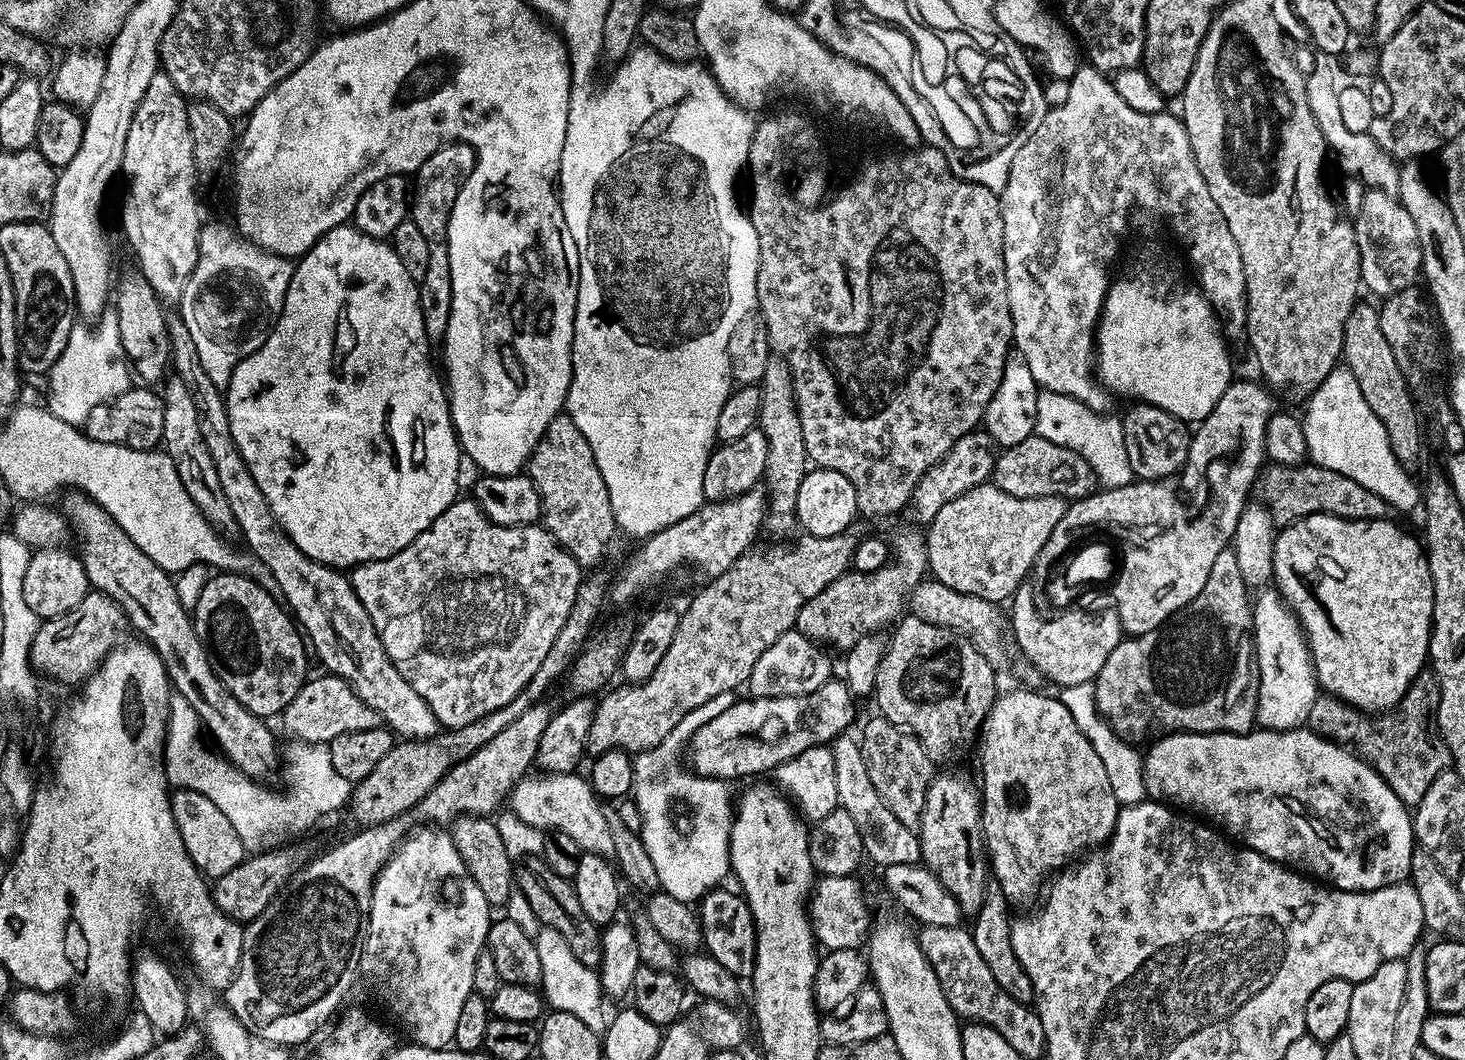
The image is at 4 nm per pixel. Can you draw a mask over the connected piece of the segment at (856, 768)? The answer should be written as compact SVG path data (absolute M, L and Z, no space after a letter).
M845 734L836 737L830 749L834 758L839 807L844 808L850 814L850 818L857 823L867 859L878 864L880 868L919 863L921 861L919 835L898 821L881 795L874 789L870 774L866 771L865 760L861 756L859 741L853 735Z

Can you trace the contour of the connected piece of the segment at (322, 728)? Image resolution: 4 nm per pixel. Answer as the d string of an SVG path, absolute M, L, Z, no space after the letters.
M323 674L317 680L309 679L300 687L298 694L286 705L282 721L293 732L297 741L305 744L331 742L338 734L374 730L381 727L382 721L374 709L366 706L362 698L345 682L341 676Z

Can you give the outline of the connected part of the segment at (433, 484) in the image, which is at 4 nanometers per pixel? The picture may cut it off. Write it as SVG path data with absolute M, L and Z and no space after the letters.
M341 226L326 233L309 252L299 257L290 278L290 286L286 290L282 314L276 319L276 325L272 327L272 333L266 338L266 342L262 347L254 350L254 354L250 354L245 360L238 362L230 382L226 386L226 403L228 405L230 430L232 431L234 442L238 446L241 458L248 463L250 474L254 474L254 482L258 482L258 490L262 490L262 494L266 498L266 502L270 506L274 518L279 522L280 527L296 543L298 550L302 550L309 558L318 561L319 564L326 564L329 568L337 570L351 570L358 564L369 564L371 560L390 558L394 554L401 552L406 546L410 546L410 542L414 542L414 538L418 534L422 534L424 529L429 528L432 521L438 519L440 513L446 511L449 504L454 503L458 499L458 492L456 492L456 452L458 456L458 441L456 439L456 428L450 423L450 397L447 391L442 390L441 377L439 380L438 377L432 376L432 360L428 357L428 347L430 347L430 341L426 334L426 326L424 325L422 314L418 310L418 284L417 281L408 279L406 266L400 264L396 251L390 246L386 246L383 240L375 240L364 232L357 232L348 226Z

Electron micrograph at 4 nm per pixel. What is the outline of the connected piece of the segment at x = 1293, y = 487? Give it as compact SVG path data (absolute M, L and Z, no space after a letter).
M1311 462L1265 467L1258 480L1258 492L1259 488L1264 495L1263 507L1267 508L1276 526L1290 524L1293 520L1301 520L1315 512L1347 520L1382 520L1390 512L1386 501L1378 498L1378 494L1366 490L1366 486L1358 486L1354 478L1346 478L1346 474L1338 474L1338 470L1330 470Z

